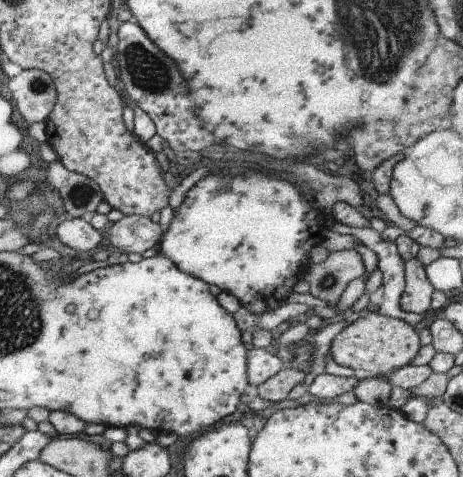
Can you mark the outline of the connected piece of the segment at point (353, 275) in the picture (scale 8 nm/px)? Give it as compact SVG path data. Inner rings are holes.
M356 249L331 252L322 263L309 264L307 274L303 276L309 285L309 296L314 301L328 304L330 307L339 302L339 298L347 290L350 282L366 277L363 256Z

